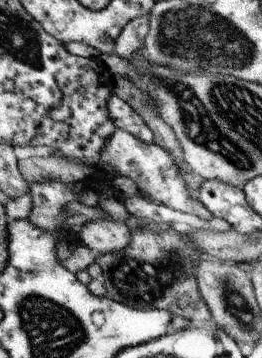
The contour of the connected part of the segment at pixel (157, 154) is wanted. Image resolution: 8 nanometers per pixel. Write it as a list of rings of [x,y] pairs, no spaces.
[[[116,128],[108,138],[107,144],[101,149],[100,161],[110,165],[114,175],[131,179],[136,187],[136,192],[145,196],[154,204],[165,205],[180,213],[191,213],[196,217],[211,219],[213,215],[197,200],[191,196],[189,187],[181,176],[181,169],[173,155],[153,141],[144,143],[130,135],[123,129]]]

